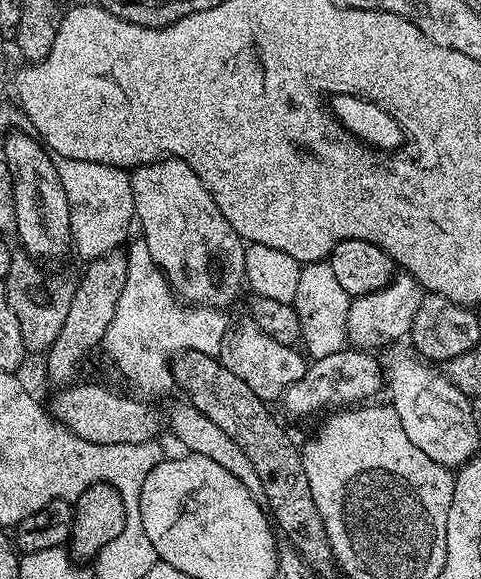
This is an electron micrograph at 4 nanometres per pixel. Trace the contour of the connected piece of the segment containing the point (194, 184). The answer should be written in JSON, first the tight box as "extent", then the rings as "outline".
{"extent":[130,156,247,308],"outline":[[[170,156],[160,157],[154,162],[147,163],[146,166],[136,166],[130,171],[131,191],[133,192],[133,204],[135,205],[135,218],[137,226],[143,229],[141,241],[149,248],[151,259],[159,265],[159,269],[171,283],[171,289],[175,291],[180,299],[186,300],[191,304],[201,306],[213,306],[216,308],[227,308],[227,305],[234,300],[239,294],[239,289],[244,289],[247,273],[245,272],[245,252],[247,246],[239,233],[233,228],[233,224],[229,224],[229,220],[225,220],[225,216],[221,216],[221,208],[217,208],[217,204],[213,200],[213,196],[205,188],[205,184],[201,184],[201,180],[197,176],[197,172],[193,172],[193,168],[189,168],[189,164],[185,164],[179,158]]]}

